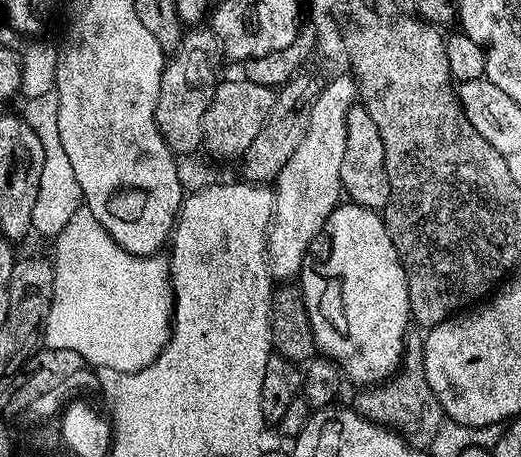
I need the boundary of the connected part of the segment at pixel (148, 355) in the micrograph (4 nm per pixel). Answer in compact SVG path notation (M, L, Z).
M85 209L78 210L62 234L53 240L55 264L66 258L83 263L86 271L74 271L66 276L62 269L54 273L54 296L46 314L44 343L52 349L72 349L91 368L107 367L113 371L139 371L144 369L166 347L170 340L170 325L174 313L174 288L170 285L170 261L165 254L133 255L128 253Z

